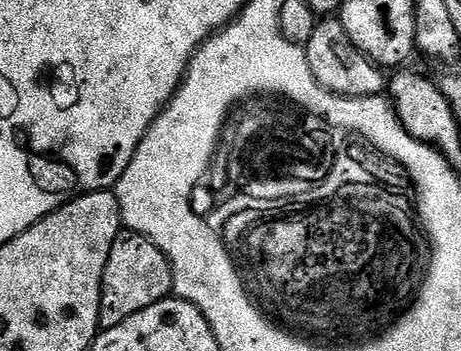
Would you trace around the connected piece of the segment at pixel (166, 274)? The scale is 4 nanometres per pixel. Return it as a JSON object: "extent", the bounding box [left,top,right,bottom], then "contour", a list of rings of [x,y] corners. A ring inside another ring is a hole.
{"extent":[99,230,173,330],"contour":[[[130,230],[120,231],[119,237],[113,242],[113,250],[109,250],[109,262],[105,262],[105,274],[103,275],[103,289],[101,290],[101,310],[99,311],[100,329],[106,330],[125,322],[133,314],[153,306],[159,300],[166,300],[173,292],[173,274],[171,264],[165,258],[165,254],[151,240],[138,236]]]}

